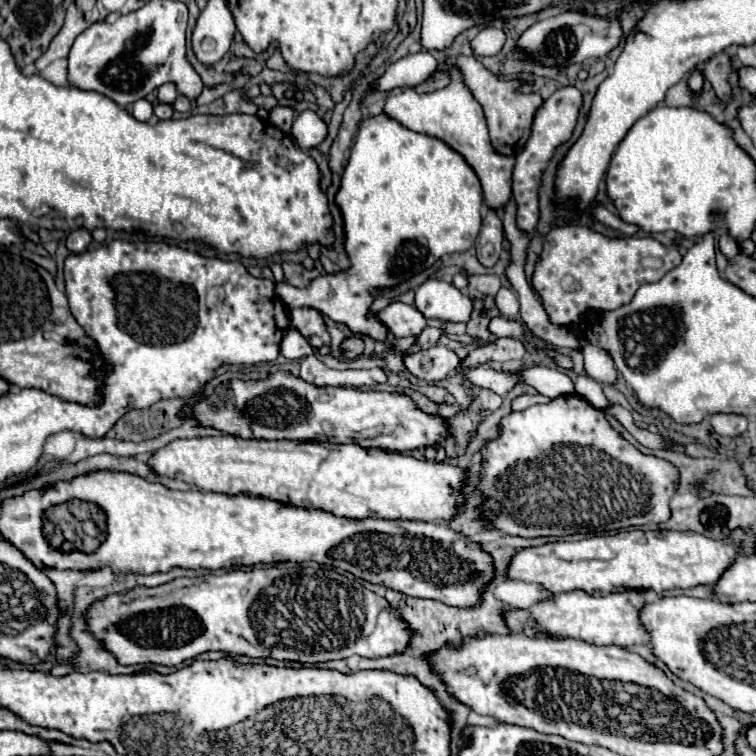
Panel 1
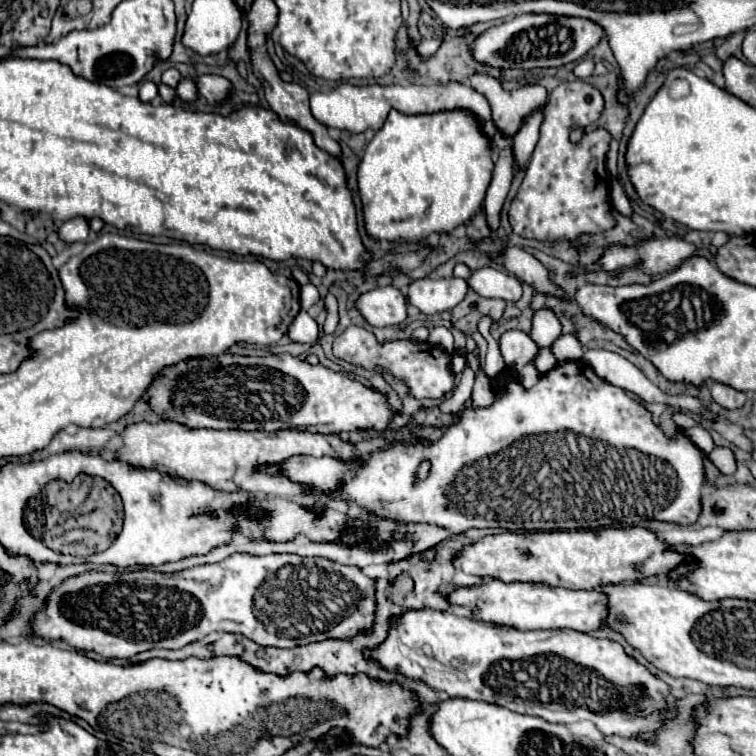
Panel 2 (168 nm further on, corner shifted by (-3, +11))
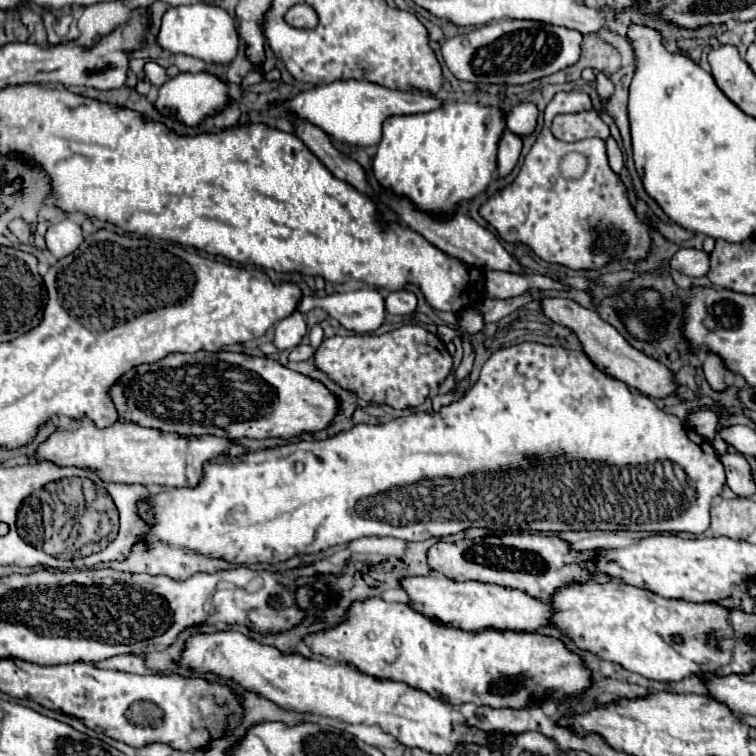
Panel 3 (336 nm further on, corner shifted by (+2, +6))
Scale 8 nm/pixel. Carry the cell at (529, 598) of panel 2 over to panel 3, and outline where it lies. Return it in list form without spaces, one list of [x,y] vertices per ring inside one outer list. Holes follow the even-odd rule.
[[[442,574],[436,576],[412,576],[402,580],[404,590],[416,602],[412,608],[420,614],[442,622],[444,626],[454,626],[460,630],[510,630],[510,632],[536,632],[550,626],[554,616],[554,606],[548,600],[534,598],[522,590],[510,590],[504,586],[484,584],[484,582],[454,582]]]

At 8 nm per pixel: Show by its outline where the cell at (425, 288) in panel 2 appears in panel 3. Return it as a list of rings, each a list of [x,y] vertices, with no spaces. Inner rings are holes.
[[[396,290],[386,298],[386,310],[390,310],[390,314],[400,314],[400,316],[412,314],[416,310],[416,304],[418,304],[416,294],[408,290]]]

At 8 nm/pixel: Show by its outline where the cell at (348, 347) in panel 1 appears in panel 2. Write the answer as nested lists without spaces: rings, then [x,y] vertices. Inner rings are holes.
[[[347,327],[335,341],[333,341],[333,355],[341,361],[353,363],[357,367],[375,371],[387,369],[395,379],[405,381],[409,387],[409,395],[415,399],[441,399],[453,389],[453,371],[451,371],[451,355],[437,345],[431,343],[415,343],[411,339],[397,339],[397,341],[383,341],[379,343],[375,335],[363,327]]]

